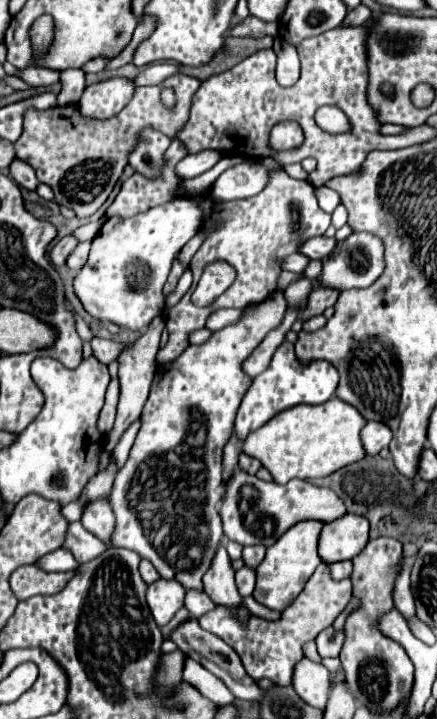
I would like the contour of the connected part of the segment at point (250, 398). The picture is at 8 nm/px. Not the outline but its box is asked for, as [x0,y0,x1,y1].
[235,340,339,442]

